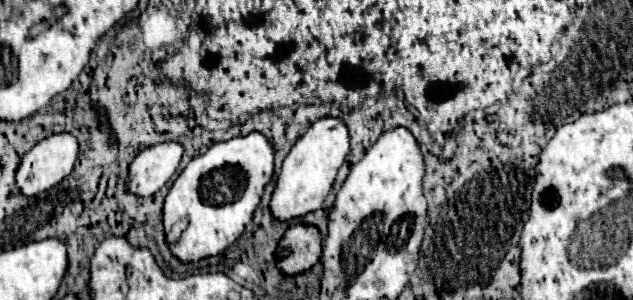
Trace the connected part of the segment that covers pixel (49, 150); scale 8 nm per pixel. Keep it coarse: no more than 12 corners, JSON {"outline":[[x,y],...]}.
{"outline":[[51,134],[21,160],[17,186],[35,196],[71,174],[79,142]]}

